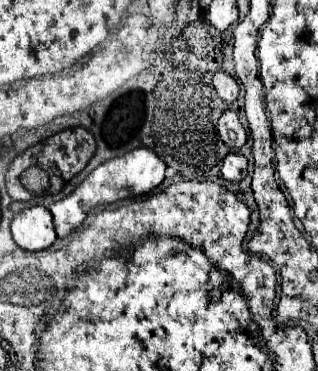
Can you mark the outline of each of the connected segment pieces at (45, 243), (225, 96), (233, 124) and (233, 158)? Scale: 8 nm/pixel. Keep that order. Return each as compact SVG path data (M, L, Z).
M32 206L18 212L12 220L14 242L30 252L50 248L56 242L56 230L52 214L44 206Z
M216 72L212 84L214 84L218 96L220 96L224 102L232 104L232 102L238 98L238 90L240 90L240 88L238 88L238 82L236 82L234 76L230 76L230 74L226 74L226 72Z
M226 110L220 120L218 120L218 134L224 140L224 144L228 144L234 150L240 150L246 144L246 130L240 124L238 116L234 110Z
M230 152L222 164L222 178L228 182L240 182L246 176L246 158L238 152Z

